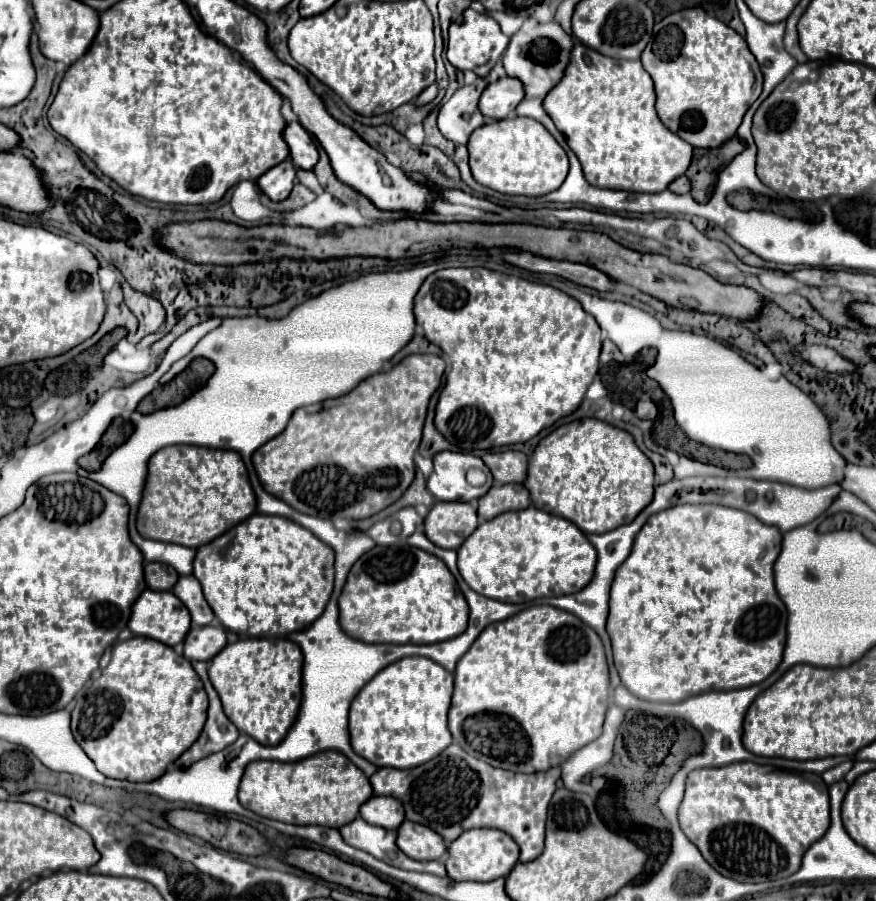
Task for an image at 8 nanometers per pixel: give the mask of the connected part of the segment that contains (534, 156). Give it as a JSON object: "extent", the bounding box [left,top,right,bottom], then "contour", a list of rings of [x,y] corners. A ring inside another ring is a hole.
{"extent":[468,117,568,195],"contour":[[[508,117],[476,129],[468,141],[472,177],[498,193],[506,195],[546,195],[560,187],[568,173],[566,151],[548,133],[548,129],[530,117]]]}

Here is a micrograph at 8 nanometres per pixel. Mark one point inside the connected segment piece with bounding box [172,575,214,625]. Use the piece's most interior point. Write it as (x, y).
(186, 589)

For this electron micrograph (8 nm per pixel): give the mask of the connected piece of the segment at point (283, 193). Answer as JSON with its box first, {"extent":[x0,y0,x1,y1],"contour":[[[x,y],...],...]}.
{"extent":[256,159,296,201],"contour":[[[286,159],[282,163],[274,165],[272,169],[268,169],[264,175],[260,175],[256,179],[256,183],[262,189],[262,193],[266,193],[272,201],[282,201],[290,195],[294,177],[296,177],[296,169],[292,167],[290,159]]]}

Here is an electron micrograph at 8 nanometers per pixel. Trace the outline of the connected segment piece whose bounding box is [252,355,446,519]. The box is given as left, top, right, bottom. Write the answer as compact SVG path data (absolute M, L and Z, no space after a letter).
M408 355L390 371L366 377L342 397L296 409L286 429L252 455L262 487L296 511L322 519L364 519L392 505L414 479L414 453L422 439L428 401L438 389L444 369L446 363L438 355Z

